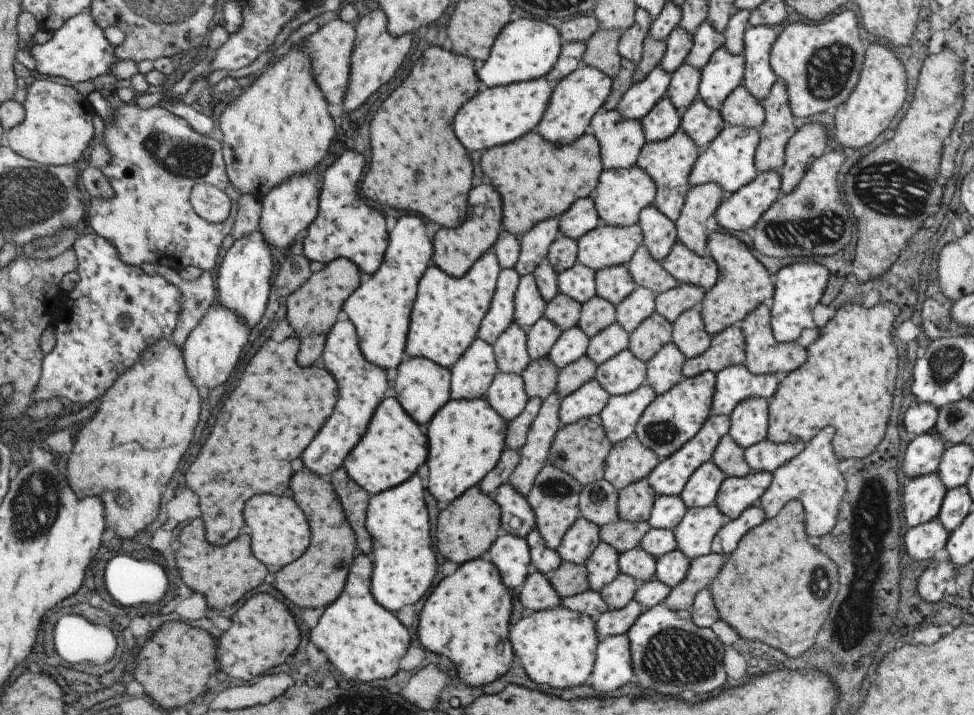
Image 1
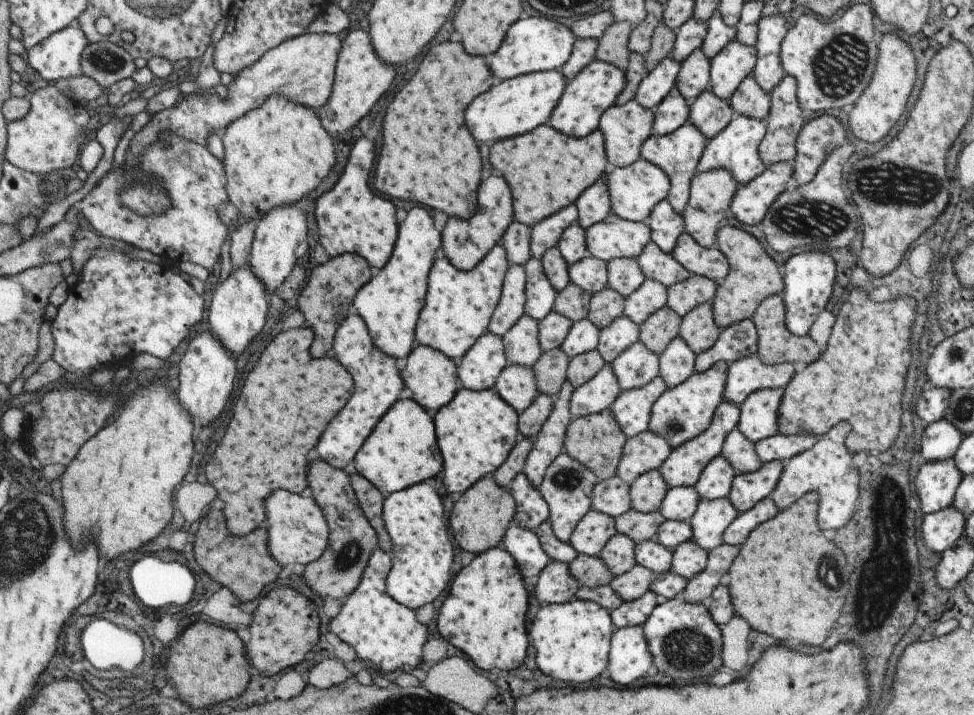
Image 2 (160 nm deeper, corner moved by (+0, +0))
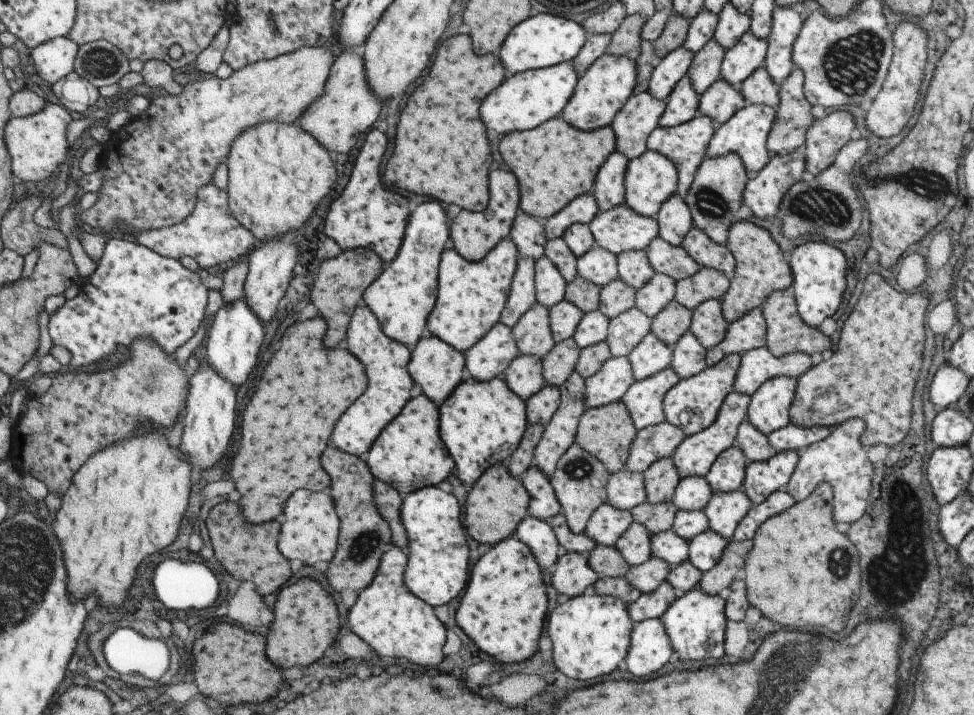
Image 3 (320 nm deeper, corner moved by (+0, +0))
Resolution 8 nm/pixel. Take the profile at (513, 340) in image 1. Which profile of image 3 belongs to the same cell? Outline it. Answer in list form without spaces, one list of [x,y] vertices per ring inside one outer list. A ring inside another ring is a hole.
[[[533,303],[512,326],[512,335],[519,354],[542,359],[551,350],[554,340],[548,321],[548,308]]]

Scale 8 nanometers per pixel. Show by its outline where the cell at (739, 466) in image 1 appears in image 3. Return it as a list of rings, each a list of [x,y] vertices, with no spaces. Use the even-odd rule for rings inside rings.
[[[743,419],[737,427],[735,445],[744,454],[747,462],[764,461],[776,453],[770,447],[767,437],[757,430],[747,419]]]

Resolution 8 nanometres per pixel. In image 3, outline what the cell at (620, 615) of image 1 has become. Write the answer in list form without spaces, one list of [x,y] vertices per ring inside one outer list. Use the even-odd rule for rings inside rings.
[[[663,580],[655,590],[641,593],[637,600],[627,605],[634,623],[645,619],[659,619],[665,609],[677,598],[669,581]]]

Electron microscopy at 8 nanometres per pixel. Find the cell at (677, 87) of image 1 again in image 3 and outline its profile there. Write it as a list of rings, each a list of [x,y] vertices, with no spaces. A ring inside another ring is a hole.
[[[713,38],[694,52],[686,75],[698,96],[719,78],[724,52],[724,48]]]

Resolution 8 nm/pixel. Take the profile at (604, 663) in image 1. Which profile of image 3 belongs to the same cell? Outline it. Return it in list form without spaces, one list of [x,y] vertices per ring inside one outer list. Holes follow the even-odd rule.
[[[645,619],[634,623],[624,658],[626,669],[637,678],[645,678],[671,659],[673,651],[661,619]]]

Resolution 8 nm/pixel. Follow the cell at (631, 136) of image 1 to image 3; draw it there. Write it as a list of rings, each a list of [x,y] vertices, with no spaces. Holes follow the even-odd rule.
[[[649,91],[631,94],[609,124],[616,140],[614,150],[627,160],[638,157],[664,110],[665,100],[656,99]]]

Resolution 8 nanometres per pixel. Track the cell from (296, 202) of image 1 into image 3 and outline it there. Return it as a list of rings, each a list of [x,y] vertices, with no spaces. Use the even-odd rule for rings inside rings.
[[[280,238],[268,241],[263,248],[257,247],[259,247],[259,250],[255,248],[247,261],[249,272],[244,288],[244,298],[248,305],[252,307],[253,312],[256,312],[264,324],[267,324],[275,318],[277,308],[280,308],[280,304],[287,294],[287,282],[291,282],[289,278],[291,278],[291,272],[293,272],[293,266],[295,266],[297,250],[291,244],[283,244]]]

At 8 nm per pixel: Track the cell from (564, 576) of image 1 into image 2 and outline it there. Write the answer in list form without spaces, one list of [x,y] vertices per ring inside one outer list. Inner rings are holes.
[[[579,553],[567,566],[570,575],[576,578],[579,587],[609,585],[614,577],[598,555],[589,556]]]

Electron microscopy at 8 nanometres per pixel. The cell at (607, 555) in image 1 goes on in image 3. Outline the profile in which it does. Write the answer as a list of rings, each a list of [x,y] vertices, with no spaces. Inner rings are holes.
[[[633,521],[615,541],[615,547],[628,565],[644,563],[650,556],[650,536],[645,526]]]

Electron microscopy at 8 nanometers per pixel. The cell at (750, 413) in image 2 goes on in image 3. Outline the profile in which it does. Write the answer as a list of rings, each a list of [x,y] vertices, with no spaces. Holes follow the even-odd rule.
[[[777,375],[763,382],[750,396],[745,419],[765,436],[787,425],[796,380],[795,377]]]

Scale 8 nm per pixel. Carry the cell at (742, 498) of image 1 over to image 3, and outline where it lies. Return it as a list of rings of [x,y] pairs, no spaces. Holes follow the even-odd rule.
[[[781,451],[764,461],[747,462],[741,489],[753,505],[759,504],[769,493],[783,489],[798,461],[795,451]]]

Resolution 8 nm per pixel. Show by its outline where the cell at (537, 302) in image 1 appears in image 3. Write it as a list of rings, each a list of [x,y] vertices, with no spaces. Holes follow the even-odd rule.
[[[545,256],[534,262],[534,293],[536,302],[548,309],[564,298],[566,282],[557,267]]]

